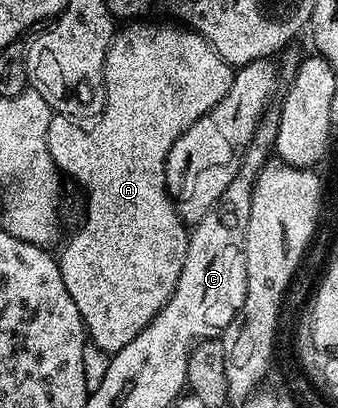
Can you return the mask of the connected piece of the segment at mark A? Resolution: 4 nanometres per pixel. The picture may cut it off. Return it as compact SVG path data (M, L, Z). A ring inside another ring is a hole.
M129 22L125 29L114 31L113 39L109 42L109 49L107 50L107 58L105 59L105 107L103 111L96 117L95 123L97 125L94 128L80 128L78 121L76 119L62 116L60 114L55 114L51 118L51 122L47 126L47 150L51 154L51 158L55 162L58 172L64 174L66 177L69 176L78 184L79 187L85 191L85 217L81 220L81 228L77 228L69 236L69 241L65 244L65 249L59 252L59 263L61 265L61 273L63 274L63 286L67 286L67 294L71 294L71 298L75 298L75 306L79 306L79 314L83 318L85 323L85 331L87 333L88 339L96 346L99 350L103 350L107 353L118 352L123 350L123 346L127 346L127 342L131 342L131 338L135 338L145 327L155 318L155 314L159 314L159 310L164 304L169 301L171 294L175 290L175 286L179 282L179 274L183 270L183 258L187 258L187 246L189 245L189 234L190 229L187 227L184 220L182 220L181 215L177 213L177 209L173 206L173 199L169 197L169 191L165 185L165 163L167 162L167 154L171 150L171 146L183 135L186 130L191 127L195 122L199 122L199 118L203 118L203 114L207 114L211 109L216 106L222 98L227 94L227 90L233 84L233 74L234 69L226 62L223 58L219 58L219 54L215 51L198 32L194 32L185 26L174 26L169 22Z

